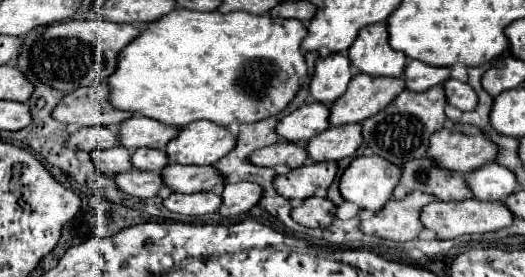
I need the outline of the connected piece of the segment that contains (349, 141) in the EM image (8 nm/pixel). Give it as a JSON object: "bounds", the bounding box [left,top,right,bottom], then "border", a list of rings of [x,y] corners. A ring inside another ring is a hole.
{"bounds":[307,123,363,161],"border":[[[359,123],[339,125],[339,127],[329,127],[327,131],[311,139],[307,143],[307,151],[313,161],[339,161],[351,157],[361,143],[363,135]]]}

